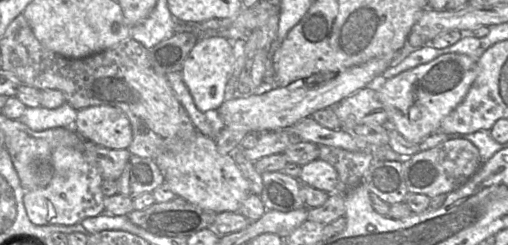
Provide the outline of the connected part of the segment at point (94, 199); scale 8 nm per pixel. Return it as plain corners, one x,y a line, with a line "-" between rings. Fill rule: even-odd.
58,147
52,153
53,178
44,188
26,191
23,203
30,221
35,225
65,225
81,223
85,218
105,212
100,171
91,165
80,151

